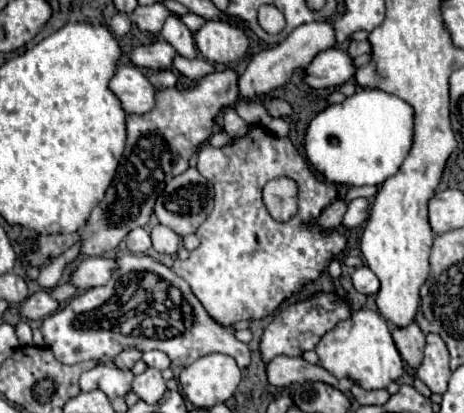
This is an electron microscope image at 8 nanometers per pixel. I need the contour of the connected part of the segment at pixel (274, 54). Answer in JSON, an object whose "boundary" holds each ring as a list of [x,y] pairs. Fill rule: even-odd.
{"boundary":[[[313,21],[307,25],[297,27],[283,43],[279,43],[277,47],[271,49],[263,49],[257,55],[253,55],[253,59],[249,61],[245,73],[239,77],[239,93],[243,99],[255,99],[259,95],[265,95],[281,85],[285,85],[291,77],[291,73],[297,67],[307,67],[311,63],[311,59],[325,51],[331,49],[335,45],[335,29],[333,29],[333,21]]]}

